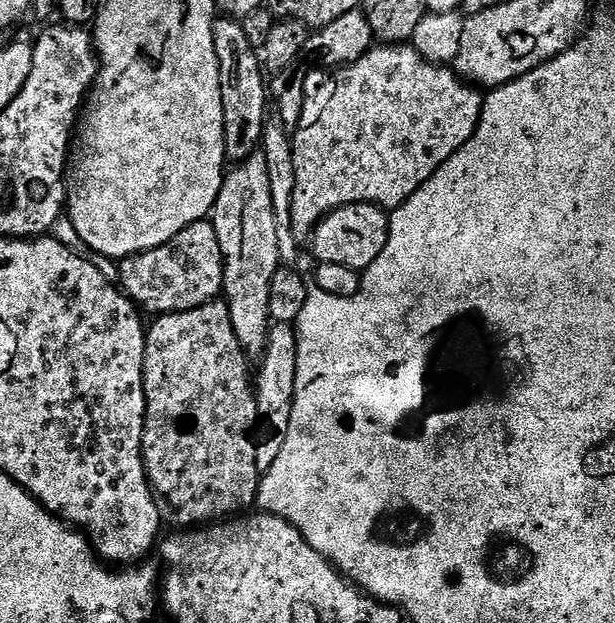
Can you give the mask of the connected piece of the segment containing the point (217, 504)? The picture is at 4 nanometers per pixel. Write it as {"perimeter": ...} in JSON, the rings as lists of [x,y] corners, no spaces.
{"perimeter":[[[214,300],[199,308],[184,310],[178,314],[163,314],[154,322],[157,323],[148,327],[145,342],[145,432],[141,437],[141,450],[145,459],[145,473],[149,475],[149,484],[153,487],[154,494],[163,499],[167,510],[169,505],[174,520],[181,528],[204,528],[244,515],[256,507],[257,489],[261,483],[262,472],[256,466],[258,439],[255,437],[259,415],[255,382],[251,372],[249,376],[249,362],[245,359],[246,347],[243,345],[243,339],[235,332],[235,324],[231,324],[228,301]]]}

